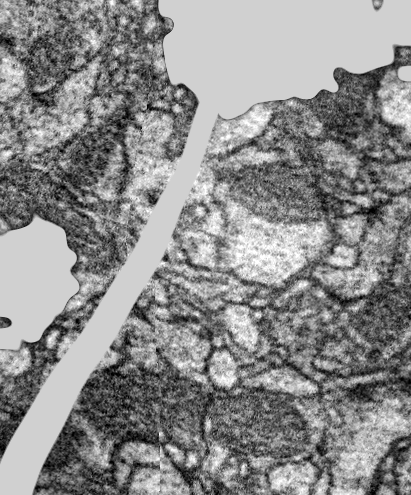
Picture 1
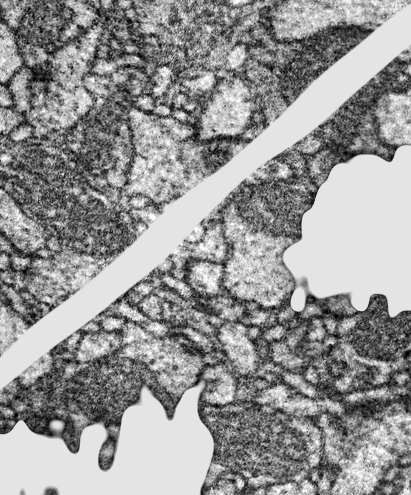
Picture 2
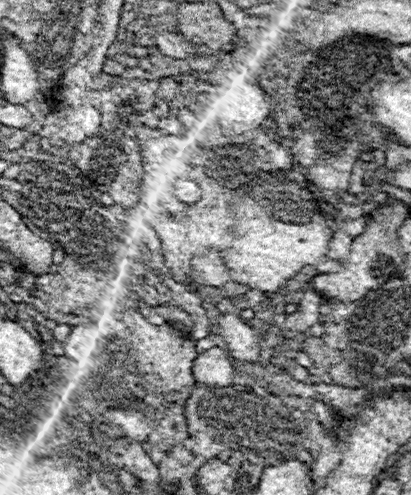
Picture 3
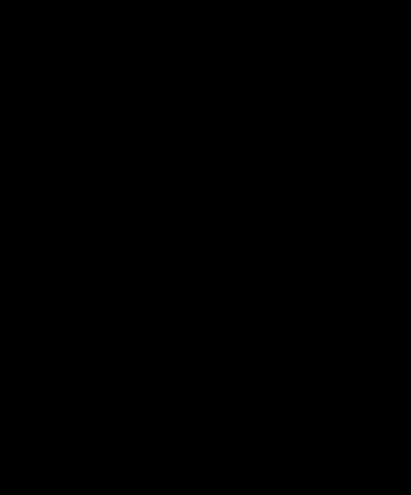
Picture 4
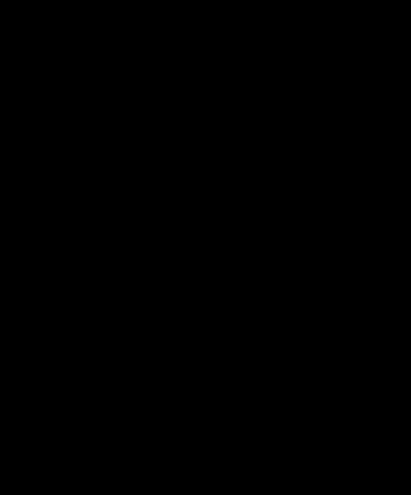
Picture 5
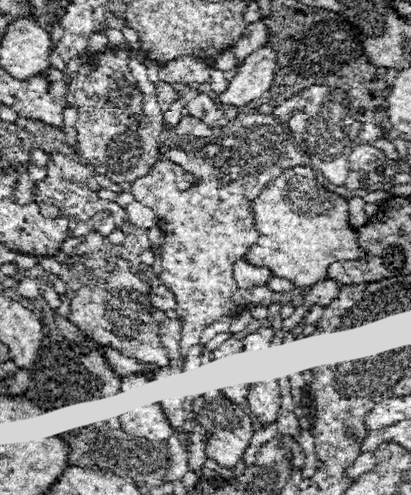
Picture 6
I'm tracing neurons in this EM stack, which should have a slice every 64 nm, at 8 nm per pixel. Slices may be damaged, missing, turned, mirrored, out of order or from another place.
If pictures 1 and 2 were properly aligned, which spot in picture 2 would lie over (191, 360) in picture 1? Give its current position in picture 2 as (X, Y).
(181, 375)

